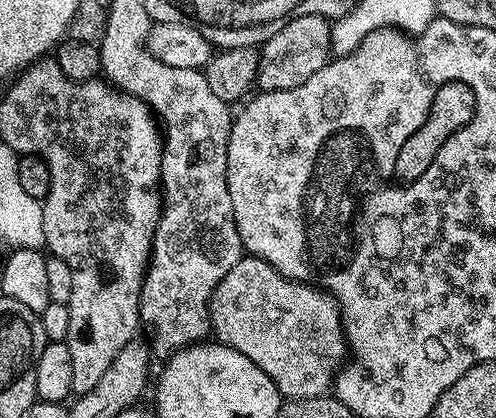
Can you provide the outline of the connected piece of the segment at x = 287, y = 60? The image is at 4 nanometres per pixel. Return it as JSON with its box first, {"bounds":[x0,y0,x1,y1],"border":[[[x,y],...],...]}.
{"bounds":[257,16,331,92],"border":[[[295,16],[283,23],[272,38],[261,45],[258,54],[257,87],[264,92],[276,90],[292,90],[292,86],[300,86],[300,82],[308,82],[316,70],[327,64],[330,56],[331,21],[325,16]]]}

